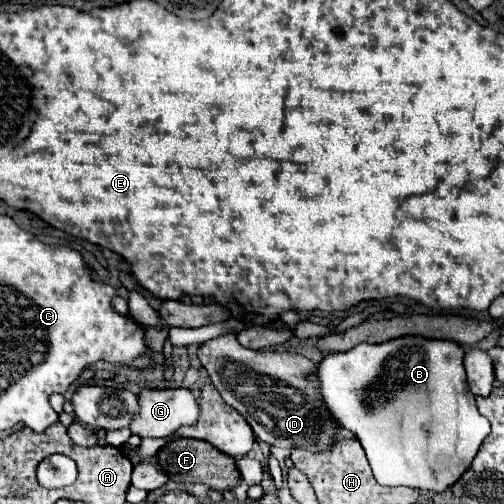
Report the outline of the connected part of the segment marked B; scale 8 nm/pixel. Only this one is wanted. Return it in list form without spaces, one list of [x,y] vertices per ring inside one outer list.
[[[400,337],[396,341],[388,341],[388,343],[360,343],[350,351],[344,353],[330,353],[326,355],[318,365],[316,365],[316,381],[320,383],[320,395],[322,401],[330,413],[330,417],[342,427],[342,429],[350,429],[358,441],[362,443],[368,463],[372,467],[372,473],[376,477],[376,481],[380,485],[388,485],[388,487],[396,487],[396,485],[404,485],[404,487],[414,487],[414,489],[430,489],[430,491],[444,491],[450,485],[454,485],[454,481],[460,479],[460,475],[470,467],[474,455],[478,453],[478,445],[490,435],[490,421],[486,417],[480,415],[480,411],[476,409],[474,403],[474,395],[470,393],[468,385],[466,385],[466,373],[462,367],[462,357],[464,351],[458,343],[454,341],[438,341],[438,339],[424,339],[424,337]]]

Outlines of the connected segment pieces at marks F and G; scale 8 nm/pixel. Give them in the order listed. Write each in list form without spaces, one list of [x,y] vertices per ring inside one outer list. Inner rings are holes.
[[[186,437],[172,439],[166,447],[162,447],[158,451],[158,465],[172,481],[178,481],[178,483],[204,483],[214,491],[234,489],[240,483],[240,473],[236,469],[234,459],[220,453],[218,449],[214,449],[208,443],[198,441],[198,439],[186,439]]]
[[[162,389],[162,391],[142,391],[140,393],[140,413],[132,421],[130,431],[138,437],[164,439],[174,435],[180,427],[196,425],[200,407],[194,395],[180,389]]]

